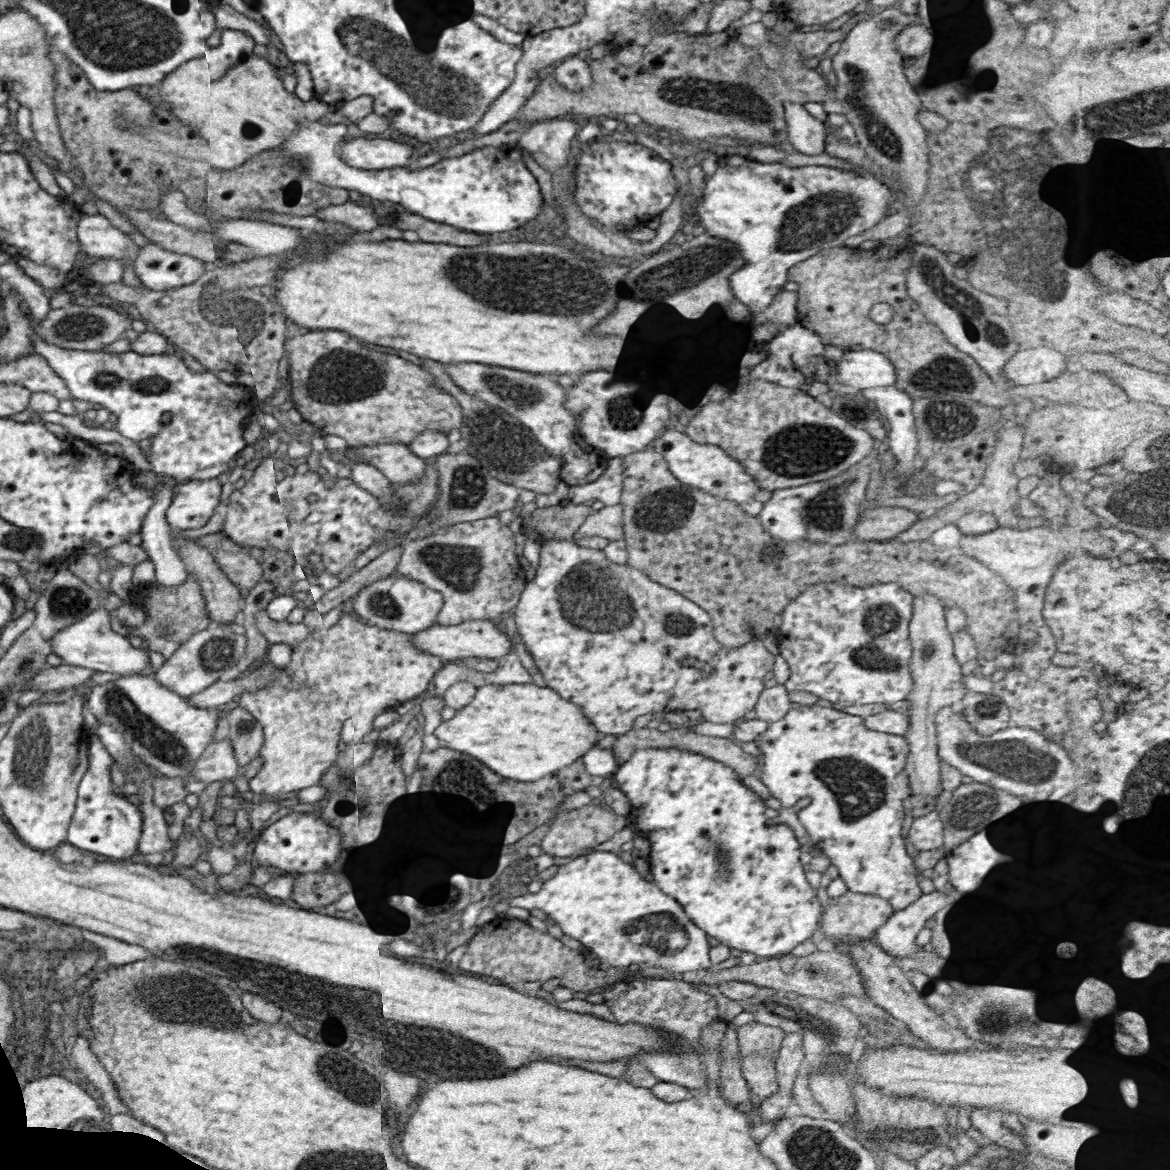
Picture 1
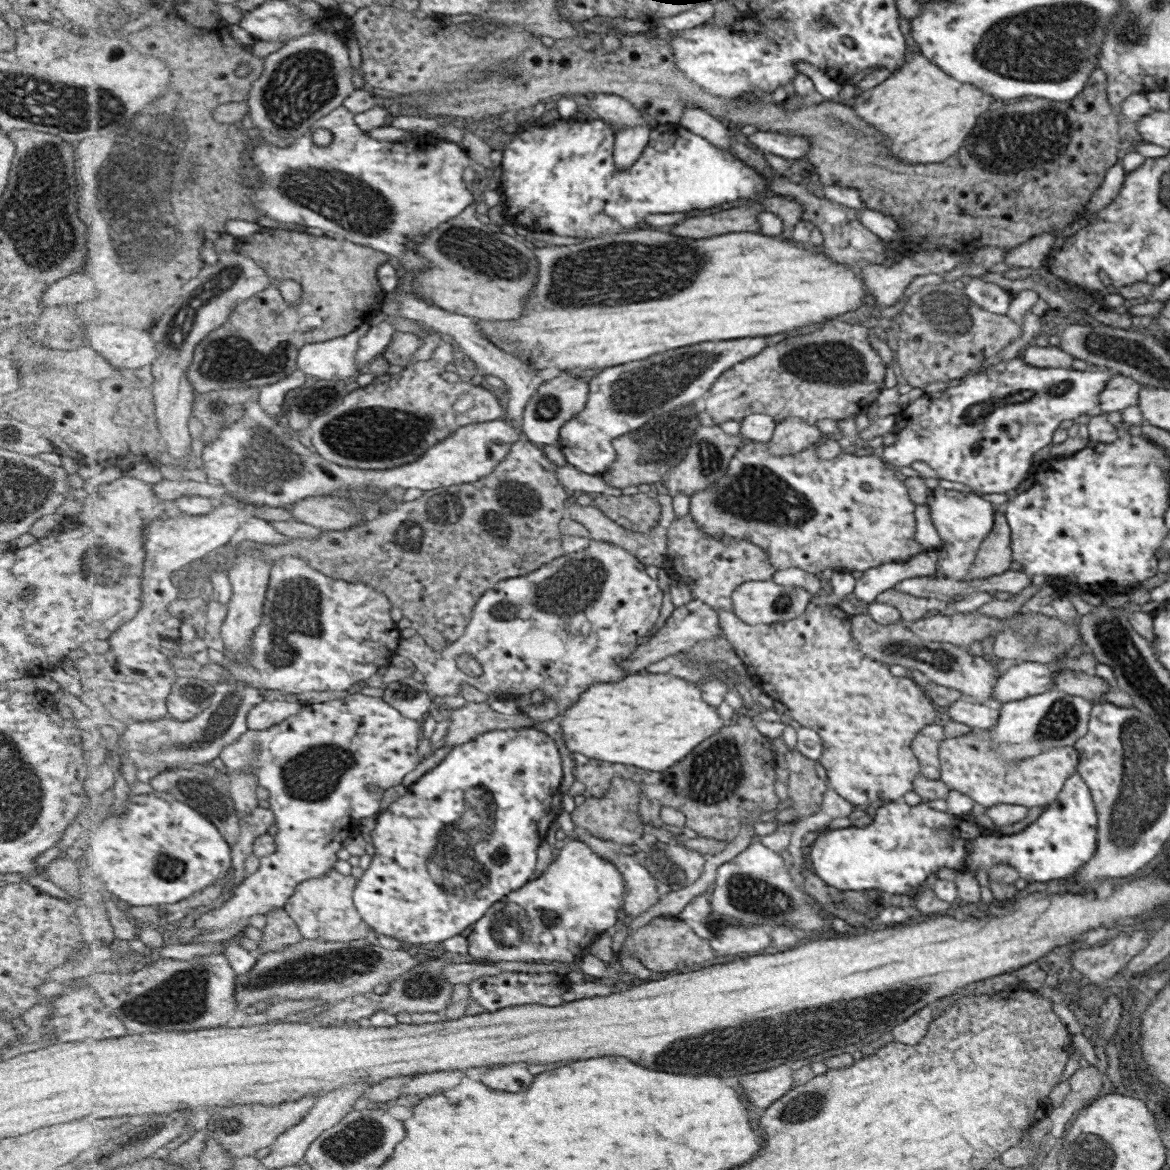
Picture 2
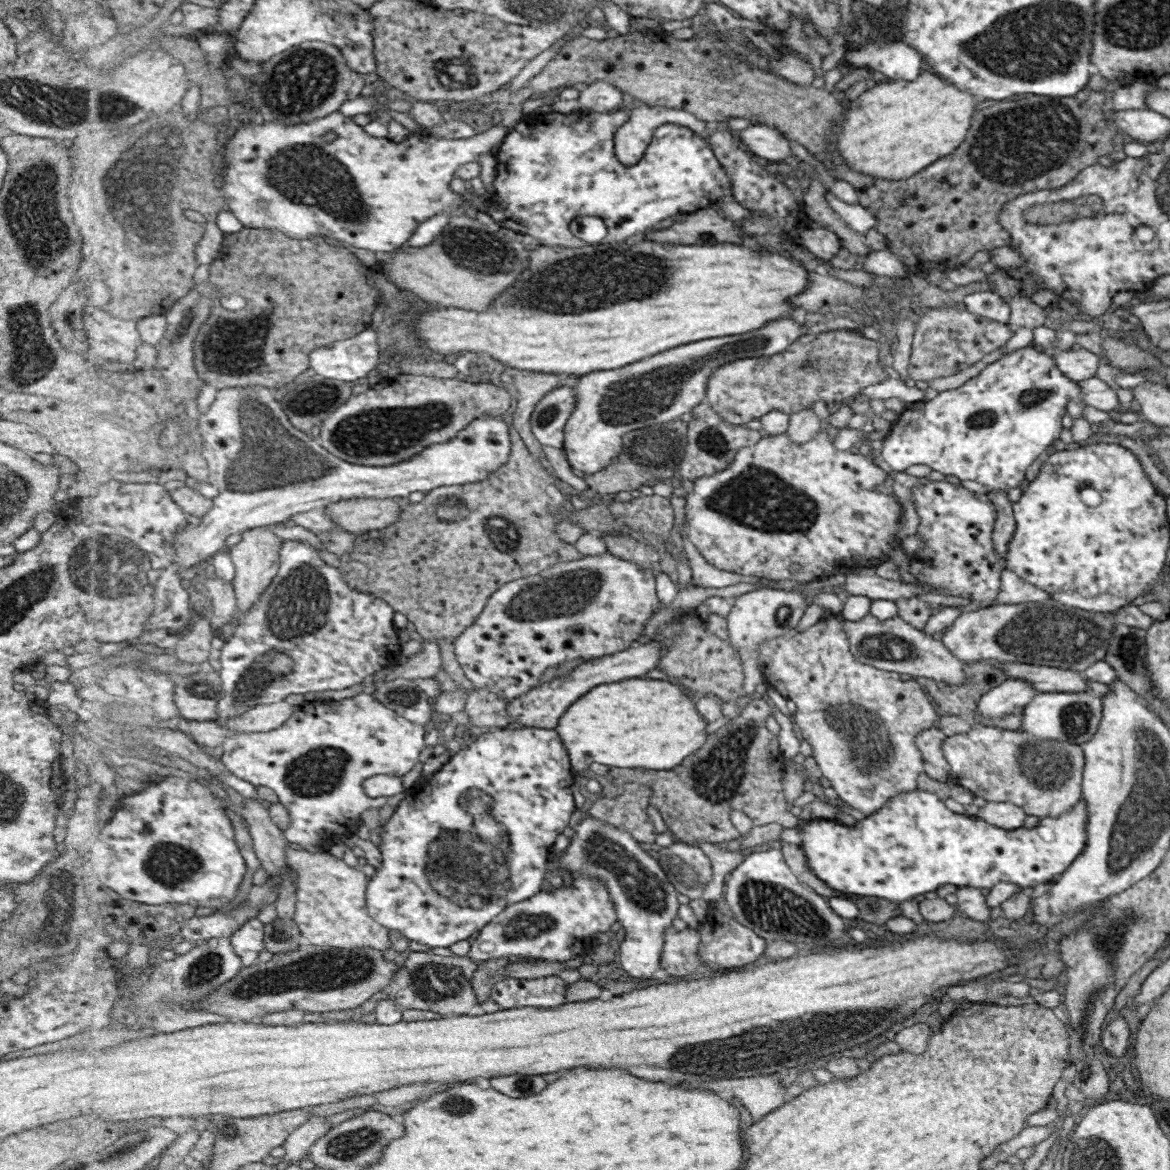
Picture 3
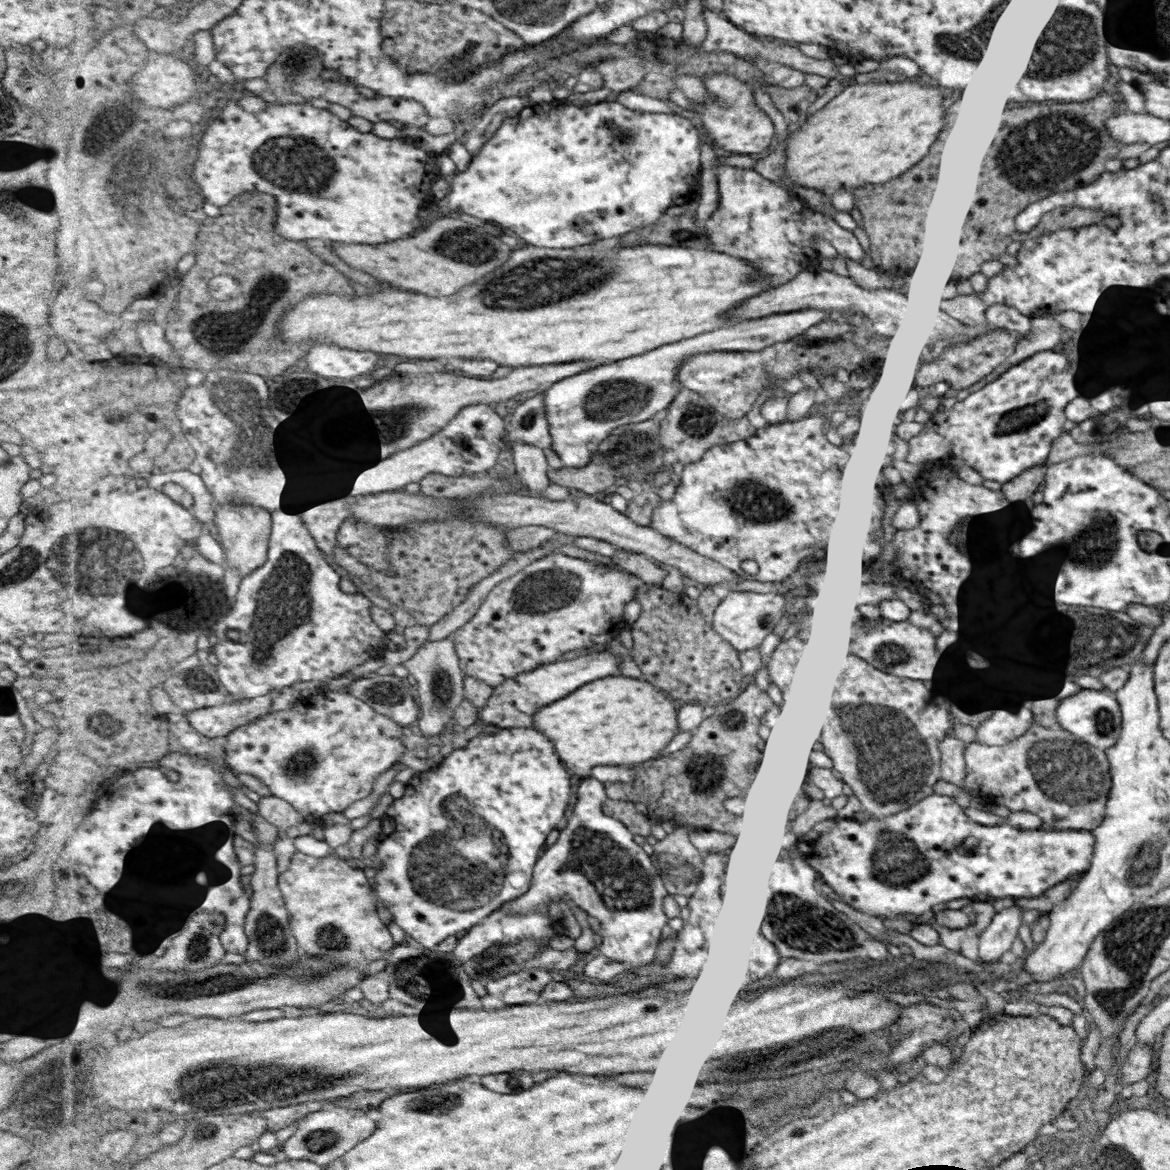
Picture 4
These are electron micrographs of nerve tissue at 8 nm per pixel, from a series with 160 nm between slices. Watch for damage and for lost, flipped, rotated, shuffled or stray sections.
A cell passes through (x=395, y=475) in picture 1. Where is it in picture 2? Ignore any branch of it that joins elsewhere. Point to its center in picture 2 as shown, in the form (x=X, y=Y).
(x=792, y=436)

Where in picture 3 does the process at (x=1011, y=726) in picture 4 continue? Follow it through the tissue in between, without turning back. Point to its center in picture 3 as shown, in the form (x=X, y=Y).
(x=1012, y=696)

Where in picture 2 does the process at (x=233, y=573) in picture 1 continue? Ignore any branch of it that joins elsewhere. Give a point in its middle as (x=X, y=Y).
(x=912, y=609)

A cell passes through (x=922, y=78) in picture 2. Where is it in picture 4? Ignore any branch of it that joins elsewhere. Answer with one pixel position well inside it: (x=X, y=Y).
(x=872, y=133)

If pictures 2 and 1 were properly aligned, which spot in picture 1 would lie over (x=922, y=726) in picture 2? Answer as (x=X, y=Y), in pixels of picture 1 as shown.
(x=245, y=713)

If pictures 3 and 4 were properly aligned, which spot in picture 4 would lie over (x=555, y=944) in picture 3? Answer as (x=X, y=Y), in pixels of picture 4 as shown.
(x=538, y=938)

